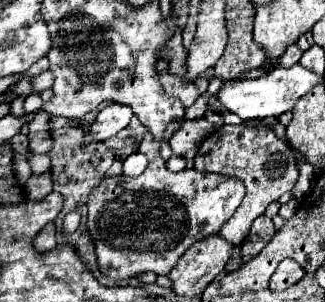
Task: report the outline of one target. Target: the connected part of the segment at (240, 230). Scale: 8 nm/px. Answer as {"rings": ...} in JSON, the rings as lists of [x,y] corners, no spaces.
{"rings":[[[222,126],[208,136],[194,158],[194,168],[204,170],[228,170],[246,186],[246,196],[238,210],[220,228],[220,236],[230,244],[242,244],[250,232],[252,222],[264,214],[266,206],[278,200],[284,192],[290,192],[298,180],[298,168],[290,146],[280,140],[272,128],[248,128],[248,126]]]}

